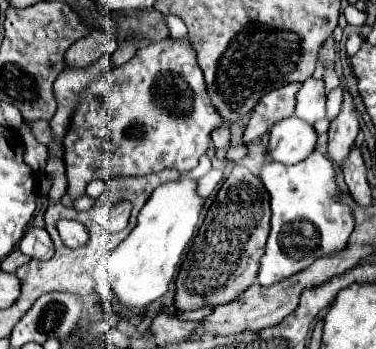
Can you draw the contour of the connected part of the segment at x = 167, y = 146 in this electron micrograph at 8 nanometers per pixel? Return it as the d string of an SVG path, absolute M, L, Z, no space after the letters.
M173 38L151 42L123 66L111 68L99 80L93 80L81 92L73 114L75 118L71 116L69 130L63 138L63 162L67 168L67 192L71 198L83 196L85 186L95 178L143 178L165 168L175 168L179 172L191 170L213 146L211 132L229 124L211 104L191 44Z

